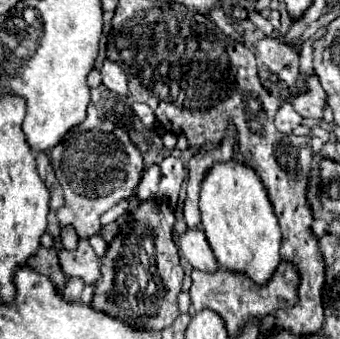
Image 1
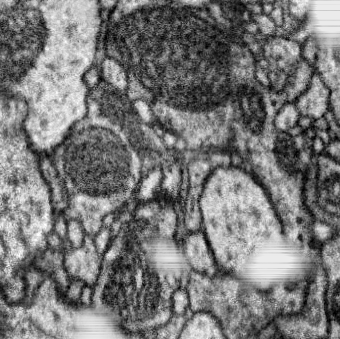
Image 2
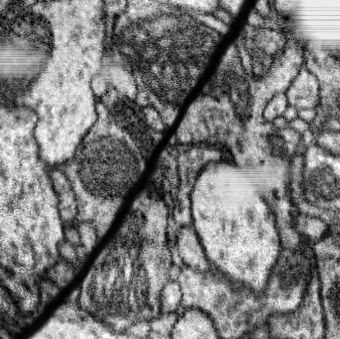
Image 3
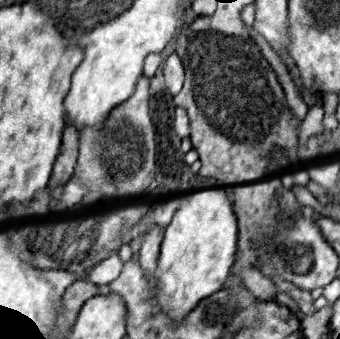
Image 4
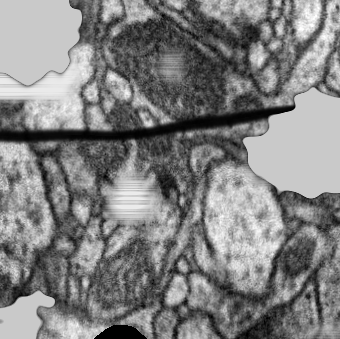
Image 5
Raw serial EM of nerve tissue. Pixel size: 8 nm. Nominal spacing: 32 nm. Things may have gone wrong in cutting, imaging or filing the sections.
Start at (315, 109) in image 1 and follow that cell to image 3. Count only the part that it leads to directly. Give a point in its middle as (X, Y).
(304, 93)

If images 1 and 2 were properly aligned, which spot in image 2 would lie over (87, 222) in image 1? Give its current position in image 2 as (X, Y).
(91, 222)

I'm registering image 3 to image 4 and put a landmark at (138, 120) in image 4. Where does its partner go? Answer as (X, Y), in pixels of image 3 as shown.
(112, 136)

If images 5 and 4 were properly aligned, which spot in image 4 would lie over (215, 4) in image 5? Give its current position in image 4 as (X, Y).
(305, 50)

